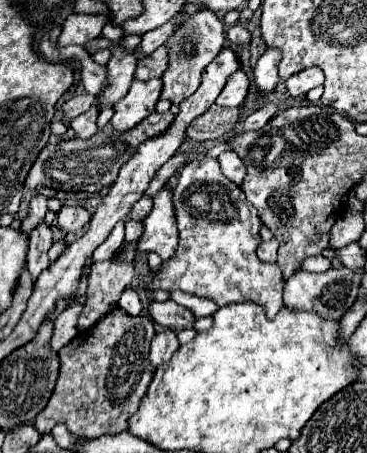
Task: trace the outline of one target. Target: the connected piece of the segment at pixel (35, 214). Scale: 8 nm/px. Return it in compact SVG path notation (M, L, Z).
M39 193L33 195L31 201L29 201L29 215L27 215L27 219L21 223L23 231L31 231L35 225L39 225L39 223L43 221L45 213L47 213L47 199L45 199L43 195L39 195Z

